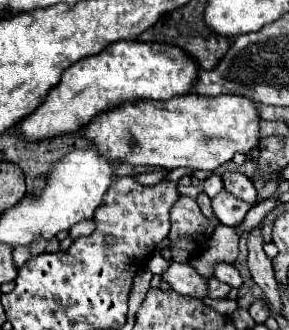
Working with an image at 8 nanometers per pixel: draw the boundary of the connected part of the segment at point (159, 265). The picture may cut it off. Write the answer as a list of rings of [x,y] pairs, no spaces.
[[[154,252],[154,254],[150,256],[150,260],[148,260],[148,268],[150,268],[152,274],[162,274],[168,266],[170,266],[170,262],[164,260],[158,252]]]

